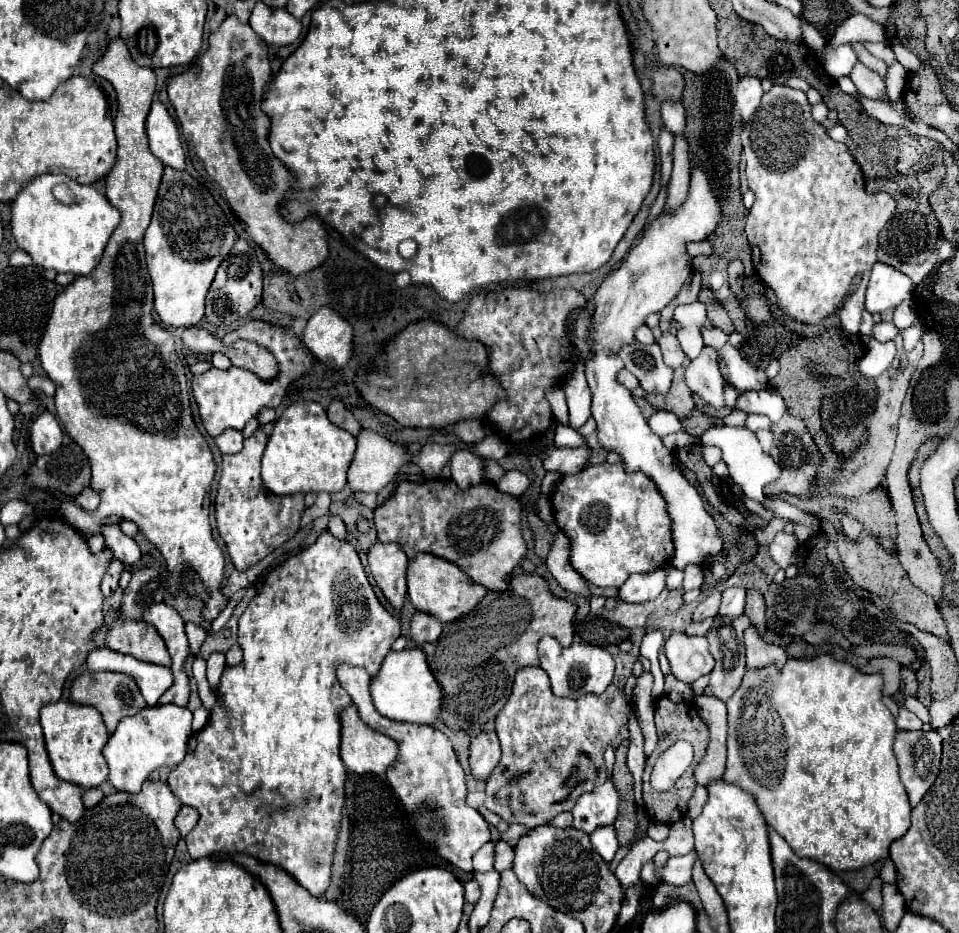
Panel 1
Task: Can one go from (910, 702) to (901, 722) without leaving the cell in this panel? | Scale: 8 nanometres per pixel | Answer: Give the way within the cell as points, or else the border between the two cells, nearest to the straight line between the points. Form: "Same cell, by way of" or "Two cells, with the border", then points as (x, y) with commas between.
Two cells, with the border (901, 705), (904, 708), (911, 710), (914, 714), (916, 714), (916, 716), (918, 716), (918, 718), (920, 718), (920, 720), (923, 723)

